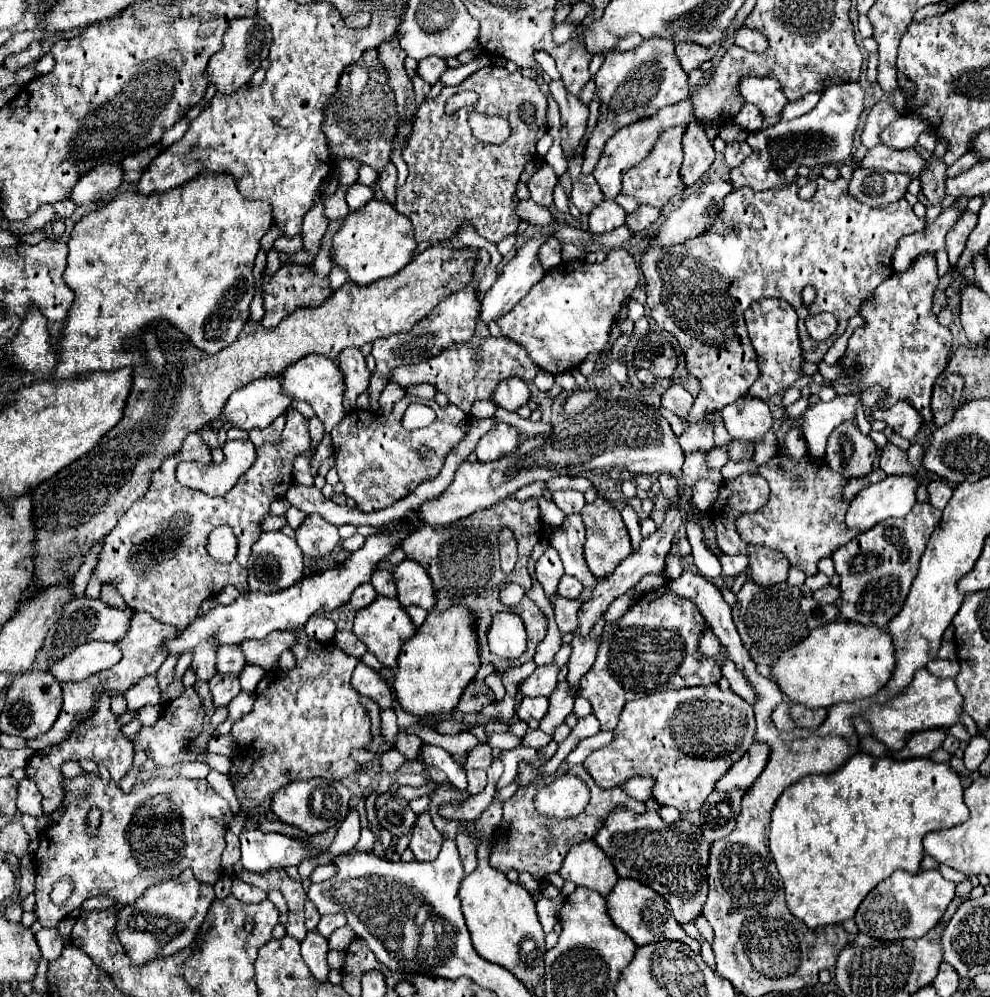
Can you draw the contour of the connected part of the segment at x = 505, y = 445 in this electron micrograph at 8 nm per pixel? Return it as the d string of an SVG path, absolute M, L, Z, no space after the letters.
M499 422L493 430L489 430L477 444L475 454L479 462L491 462L507 456L519 446L519 434L513 426Z

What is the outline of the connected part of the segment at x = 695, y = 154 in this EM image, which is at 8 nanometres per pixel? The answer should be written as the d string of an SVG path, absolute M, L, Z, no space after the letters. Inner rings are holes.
M691 122L687 126L687 132L683 136L683 152L685 160L681 166L681 178L687 186L693 186L715 160L713 144L705 136L699 122Z

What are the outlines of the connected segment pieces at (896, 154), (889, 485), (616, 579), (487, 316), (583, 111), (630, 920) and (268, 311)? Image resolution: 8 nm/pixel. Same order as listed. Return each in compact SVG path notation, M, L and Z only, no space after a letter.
M877 144L867 152L861 162L853 162L857 168L875 168L887 172L905 172L919 176L919 170L925 166L925 160L911 148L911 150L893 150L885 144Z
M887 476L885 480L863 488L849 504L847 518L845 518L847 528L857 530L857 532L865 532L865 530L871 530L875 524L879 524L887 518L907 516L911 506L917 502L915 500L915 488L917 488L917 482L913 476Z
M679 504L671 506L671 508L667 510L667 514L665 514L665 522L661 524L661 528L657 528L655 534L651 534L649 538L645 538L645 540L641 542L639 550L635 550L631 556L627 556L627 558L621 562L619 570L615 570L609 578L599 580L599 584L595 586L591 598L589 598L589 600L581 606L581 610L579 610L579 626L577 626L577 630L575 630L575 634L589 634L591 628L595 626L595 622L597 622L597 620L603 616L603 612L609 608L609 604L611 604L615 598L619 598L621 594L625 594L625 592L627 592L633 584L637 584L643 576L647 576L647 574L663 574L663 568L665 568L665 554L667 554L669 548L671 548L673 534L677 532L681 520L683 520L683 514L681 514L681 510L679 510Z
M535 234L533 238L527 240L527 244L523 244L523 246L519 248L519 252L515 254L515 258L513 258L509 264L505 264L505 268L503 268L503 272L499 274L497 282L495 282L495 284L491 286L491 290L487 290L487 294L483 296L483 302L481 302L481 322L489 324L489 322L499 320L503 314L507 314L507 312L543 278L545 270L541 268L539 260L535 260L535 256L537 256L539 244L543 244L545 240L547 240L545 234Z
M551 82L551 96L561 106L561 134L563 134L563 152L567 158L573 156L573 148L581 142L585 130L587 130L587 118L589 108L577 100L575 96L569 96L563 82Z
M619 878L613 892L607 896L607 912L613 920L613 924L619 930L625 930L625 934L637 944L637 946L645 946L651 942L659 942L659 940L681 940L685 944L689 944L695 952L699 952L699 942L693 940L691 936L687 936L687 932L679 926L679 922L669 914L665 900L653 892L649 886L643 886L641 882L635 882L631 878Z
M283 264L283 268L271 278L271 282L263 282L263 294L265 294L265 316L261 324L273 328L303 306L323 304L331 296L331 288L329 288L329 280L315 278L311 274L311 268L303 268L301 264L287 264L287 266Z

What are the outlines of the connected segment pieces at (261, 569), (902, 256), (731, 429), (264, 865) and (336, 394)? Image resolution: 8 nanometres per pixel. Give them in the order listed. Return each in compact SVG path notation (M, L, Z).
M263 532L251 550L247 570L249 570L249 590L279 592L295 584L303 576L303 554L293 538L287 538L281 532Z
M945 208L931 226L927 226L921 232L903 236L893 254L893 270L905 272L911 266L911 262L915 262L915 258L919 258L919 254L943 250L945 234L953 228L953 224L957 220L959 220L959 212L955 208Z
M739 398L721 410L725 428L733 440L755 444L773 428L773 416L763 400Z
M243 830L241 838L241 864L245 870L263 872L263 870L283 870L297 866L309 854L317 856L321 850L309 850L301 842L283 836L267 834L261 830Z
M311 354L307 358L301 358L299 362L291 364L289 368L285 368L285 372L281 374L281 390L283 390L283 394L287 394L293 400L307 402L315 410L315 416L323 422L327 434L347 414L343 404L341 404L343 402L343 390L345 390L343 388L343 374L339 370L337 362L333 362L321 354Z

